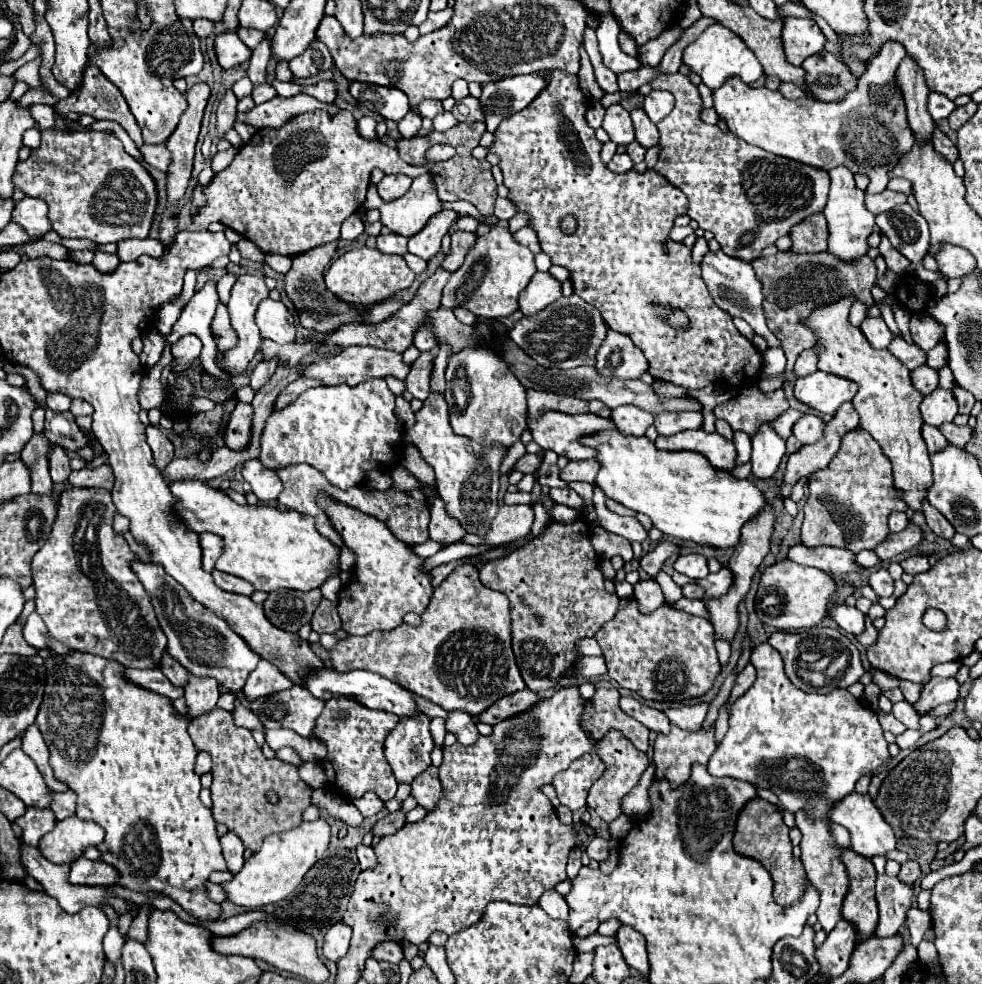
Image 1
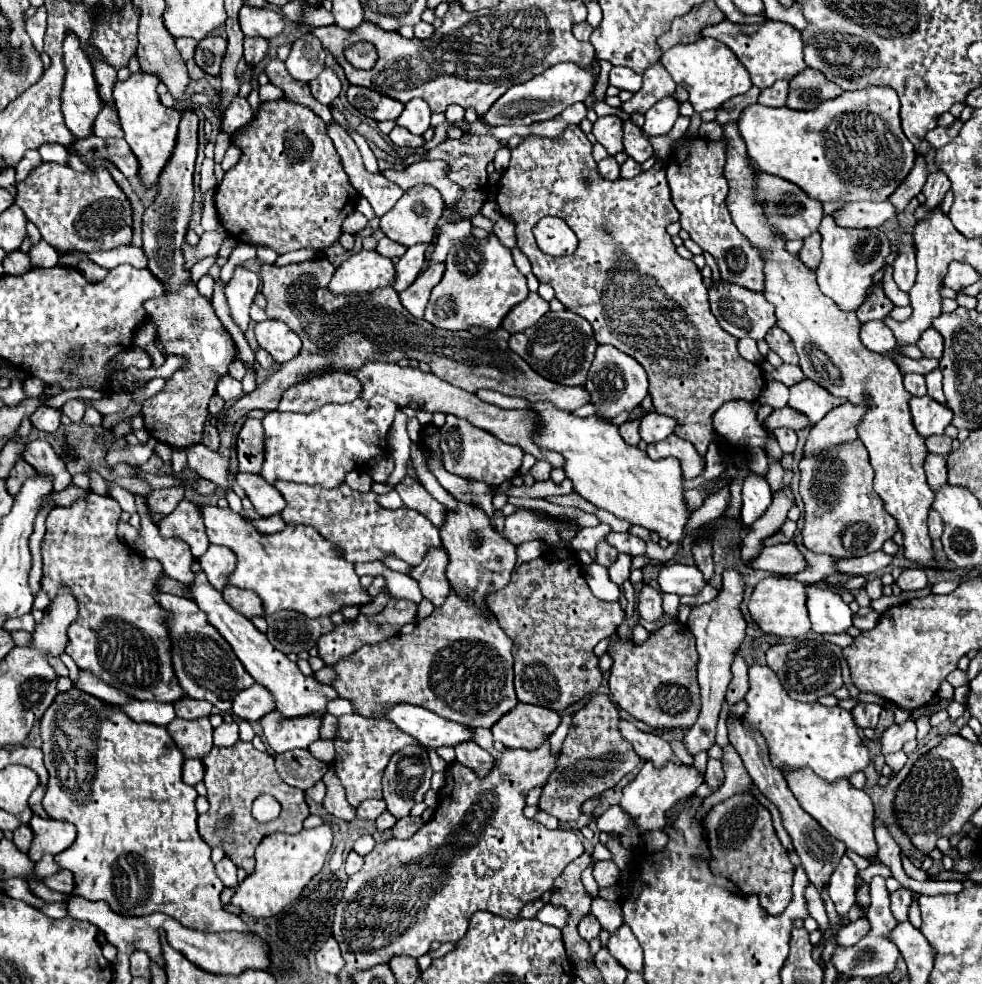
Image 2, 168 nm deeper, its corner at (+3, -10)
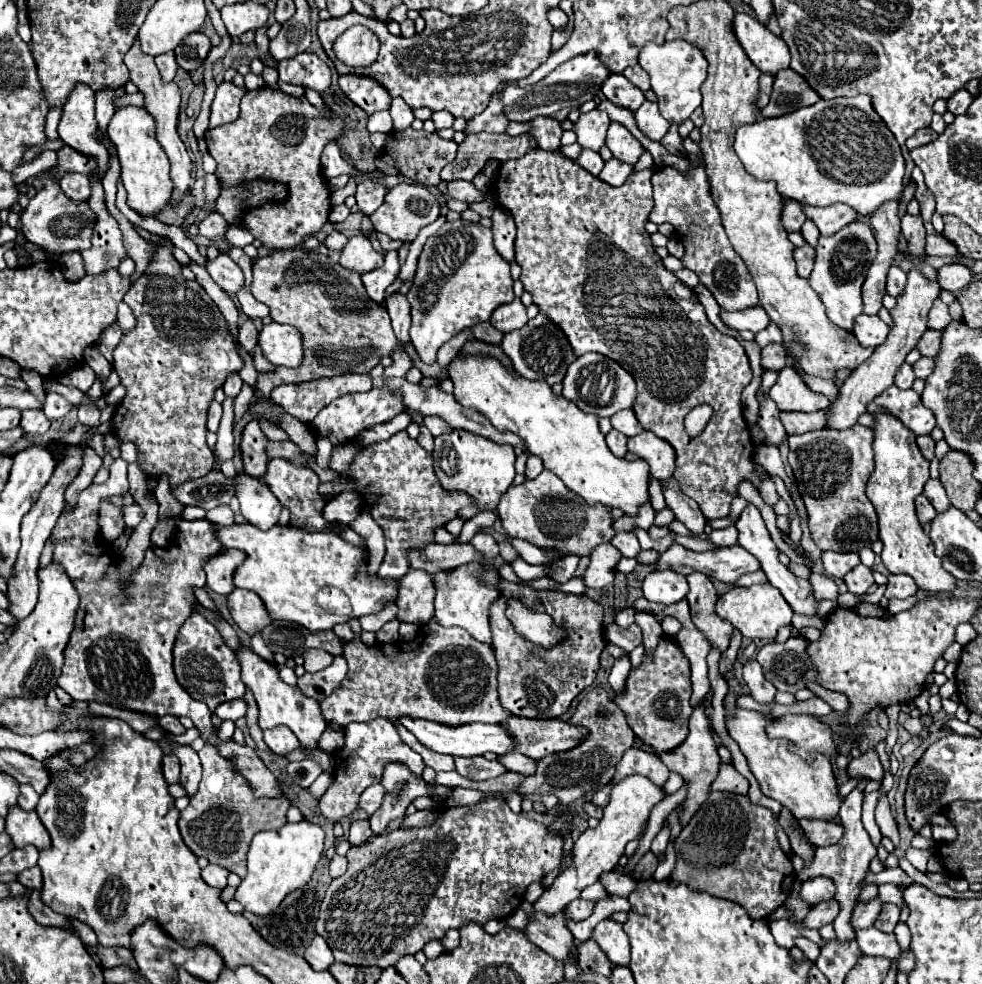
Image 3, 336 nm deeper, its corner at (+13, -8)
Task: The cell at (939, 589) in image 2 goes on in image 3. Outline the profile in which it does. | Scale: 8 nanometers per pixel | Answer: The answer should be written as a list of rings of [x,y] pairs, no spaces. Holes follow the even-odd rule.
[[[916,595],[910,596],[907,599],[901,600],[901,599],[891,599],[889,600],[888,606],[887,606],[887,612],[889,612],[892,615],[895,615],[896,613],[900,613],[902,611],[906,611],[913,607],[917,602]]]

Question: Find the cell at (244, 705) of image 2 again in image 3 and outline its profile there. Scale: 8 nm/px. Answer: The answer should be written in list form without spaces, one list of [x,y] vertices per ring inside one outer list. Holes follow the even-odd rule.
[[[234,699],[234,701],[222,703],[222,705],[216,709],[216,715],[218,715],[222,721],[226,721],[226,719],[236,721],[236,719],[244,717],[246,711],[248,711],[248,703],[246,703],[244,699]]]

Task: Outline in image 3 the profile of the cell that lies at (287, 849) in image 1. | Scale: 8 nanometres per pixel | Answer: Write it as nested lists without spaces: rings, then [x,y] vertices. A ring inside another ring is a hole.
[[[312,821],[286,823],[278,831],[256,833],[248,849],[248,875],[238,885],[234,899],[242,903],[244,909],[250,913],[256,915],[272,913],[288,893],[304,887],[310,881],[312,871],[322,853],[324,831],[320,825]]]

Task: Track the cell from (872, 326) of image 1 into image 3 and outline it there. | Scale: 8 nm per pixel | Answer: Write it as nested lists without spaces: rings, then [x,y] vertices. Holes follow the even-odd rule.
[[[858,315],[852,333],[856,335],[862,347],[878,347],[886,341],[888,329],[890,327],[884,321],[880,321],[876,315]]]

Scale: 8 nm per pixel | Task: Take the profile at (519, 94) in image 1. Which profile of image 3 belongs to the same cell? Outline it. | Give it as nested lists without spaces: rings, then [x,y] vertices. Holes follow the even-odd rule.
[[[584,53],[584,55],[572,57],[570,61],[556,67],[542,81],[538,81],[534,85],[528,85],[528,87],[508,85],[504,91],[500,91],[500,101],[502,101],[504,115],[510,121],[526,123],[526,121],[532,121],[538,115],[552,115],[552,113],[558,113],[564,107],[582,105],[598,93],[598,81],[602,85],[602,81],[606,79],[608,73],[610,71],[600,63],[596,53]]]

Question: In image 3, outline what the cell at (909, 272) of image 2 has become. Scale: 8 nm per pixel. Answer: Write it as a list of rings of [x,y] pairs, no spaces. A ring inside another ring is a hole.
[[[892,265],[890,273],[888,273],[888,281],[886,281],[886,293],[892,297],[898,297],[902,293],[904,285],[906,285],[906,273],[900,267]]]

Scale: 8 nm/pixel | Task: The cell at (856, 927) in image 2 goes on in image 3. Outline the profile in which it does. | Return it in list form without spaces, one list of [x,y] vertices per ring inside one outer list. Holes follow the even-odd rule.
[[[878,897],[870,899],[868,903],[858,903],[854,907],[854,913],[852,913],[852,919],[850,919],[850,927],[854,931],[872,927],[876,917],[878,917],[878,913],[880,913],[880,909],[882,909],[882,901]]]

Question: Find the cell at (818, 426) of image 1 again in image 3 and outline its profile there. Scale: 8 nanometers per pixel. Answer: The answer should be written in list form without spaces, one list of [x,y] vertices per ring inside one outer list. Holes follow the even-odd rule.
[[[758,393],[758,401],[760,401],[760,415],[758,415],[760,429],[764,431],[766,441],[768,441],[770,445],[780,447],[780,443],[788,437],[786,431],[784,431],[784,427],[780,425],[780,419],[778,419],[780,409],[776,407],[776,403],[774,403],[772,399],[760,397],[760,393]]]

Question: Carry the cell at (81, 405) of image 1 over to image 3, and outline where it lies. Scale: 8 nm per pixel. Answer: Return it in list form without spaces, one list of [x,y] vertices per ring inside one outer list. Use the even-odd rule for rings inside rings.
[[[48,393],[46,395],[46,403],[44,403],[44,413],[48,419],[60,419],[64,417],[68,411],[72,409],[72,405],[62,397],[62,395],[56,395],[56,393]]]

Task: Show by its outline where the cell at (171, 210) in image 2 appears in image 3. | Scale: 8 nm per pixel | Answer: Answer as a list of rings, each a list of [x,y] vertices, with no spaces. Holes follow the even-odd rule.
[[[162,237],[162,243],[148,241],[154,247],[152,261],[144,275],[132,283],[130,291],[124,295],[124,303],[136,315],[136,327],[124,333],[120,345],[114,349],[114,371],[120,375],[120,383],[126,387],[126,397],[116,407],[112,417],[114,433],[120,441],[132,441],[138,445],[138,463],[150,477],[160,477],[166,473],[170,485],[180,485],[190,479],[204,477],[214,467],[214,455],[206,445],[206,413],[214,399],[214,391],[222,387],[230,373],[242,369],[242,357],[236,353],[234,339],[228,325],[212,303],[206,291],[196,283],[182,277],[180,263],[174,259],[174,243]]]

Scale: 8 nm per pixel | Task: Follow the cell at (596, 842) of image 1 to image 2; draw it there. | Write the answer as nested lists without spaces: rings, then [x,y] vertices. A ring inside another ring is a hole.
[[[598,861],[594,865],[594,879],[598,887],[616,885],[620,879],[620,869],[614,865],[614,861]]]

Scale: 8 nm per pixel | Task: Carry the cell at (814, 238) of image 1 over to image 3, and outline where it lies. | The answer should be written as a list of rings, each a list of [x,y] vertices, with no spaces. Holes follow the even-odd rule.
[[[802,245],[794,249],[794,259],[798,263],[798,275],[800,277],[810,277],[812,263],[814,263],[814,247],[812,245]]]

